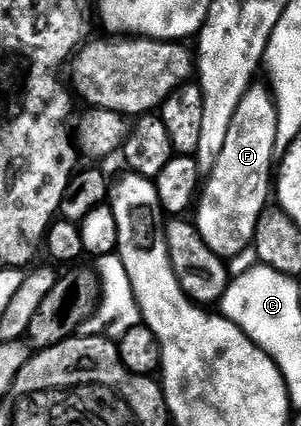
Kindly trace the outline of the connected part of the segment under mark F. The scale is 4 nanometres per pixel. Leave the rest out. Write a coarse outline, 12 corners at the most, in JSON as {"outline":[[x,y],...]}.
{"outline":[[254,84],[195,206],[207,248],[253,246],[271,202],[277,100]]}

